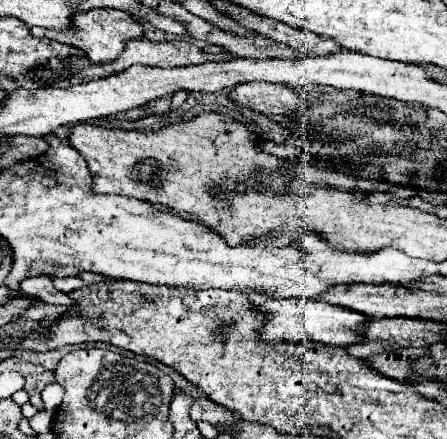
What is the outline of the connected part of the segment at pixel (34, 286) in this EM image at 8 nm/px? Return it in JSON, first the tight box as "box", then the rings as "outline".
{"box":[20,276,72,306],"outline":[[[34,276],[34,278],[24,278],[22,284],[20,284],[20,290],[26,294],[26,296],[34,296],[34,298],[40,298],[48,304],[66,304],[66,306],[72,306],[72,298],[58,292],[52,284],[52,276]]]}

